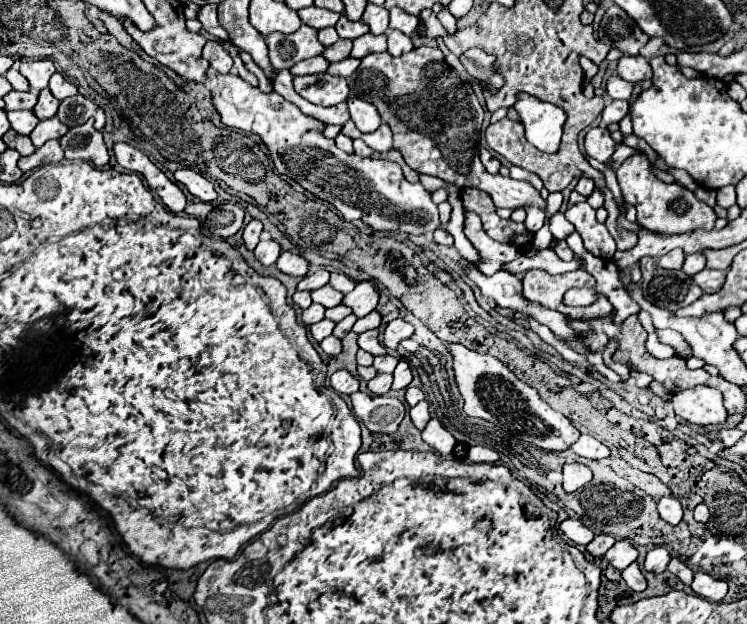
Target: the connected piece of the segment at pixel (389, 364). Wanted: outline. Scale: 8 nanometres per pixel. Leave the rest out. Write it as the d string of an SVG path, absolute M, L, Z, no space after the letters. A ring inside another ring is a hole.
M381 355L381 357L375 357L373 361L373 367L379 371L379 373L393 373L395 367L397 367L399 359L393 357L393 355Z

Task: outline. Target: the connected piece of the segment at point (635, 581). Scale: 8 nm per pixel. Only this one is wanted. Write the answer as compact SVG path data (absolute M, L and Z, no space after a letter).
M631 563L627 569L623 569L621 575L623 575L625 583L627 583L633 591L645 591L647 579L643 577L643 573L641 573L641 569L639 569L637 563Z

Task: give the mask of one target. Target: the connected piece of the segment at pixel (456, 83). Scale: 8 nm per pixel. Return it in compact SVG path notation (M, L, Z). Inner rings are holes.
M417 47L397 59L389 53L371 53L361 59L361 65L349 77L349 87L355 97L361 97L377 107L383 123L387 123L393 131L393 149L397 149L405 163L417 173L439 177L457 185L459 189L477 187L491 195L495 207L545 207L545 201L531 183L487 173L477 149L481 135L481 125L477 119L473 119L473 111L477 109L473 109L473 99L469 107L469 95L465 95L469 91L473 93L473 89L469 83L463 83L459 75L445 63L443 53L437 47ZM433 103L435 113L425 113L433 109Z

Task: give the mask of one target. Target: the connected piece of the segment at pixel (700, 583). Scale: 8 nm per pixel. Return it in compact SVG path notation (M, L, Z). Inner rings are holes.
M697 571L691 583L691 589L709 601L721 601L727 595L727 581L715 579L705 571Z

